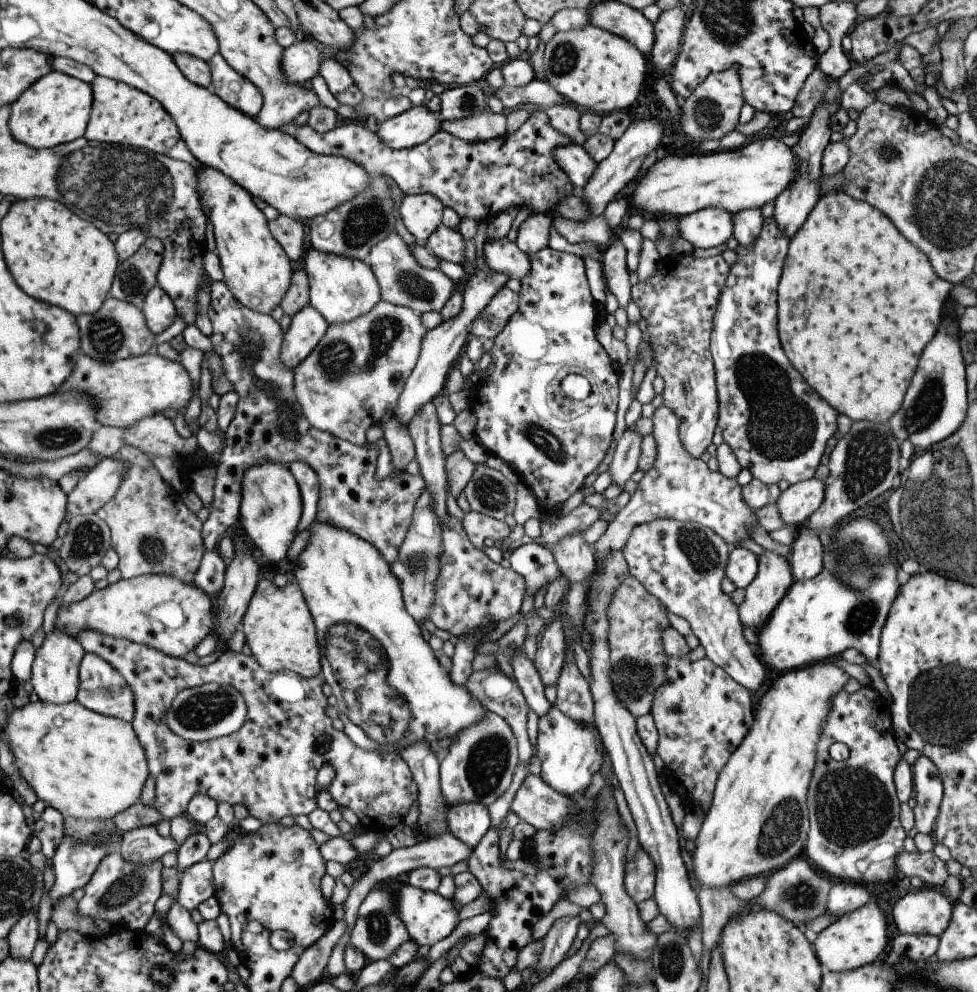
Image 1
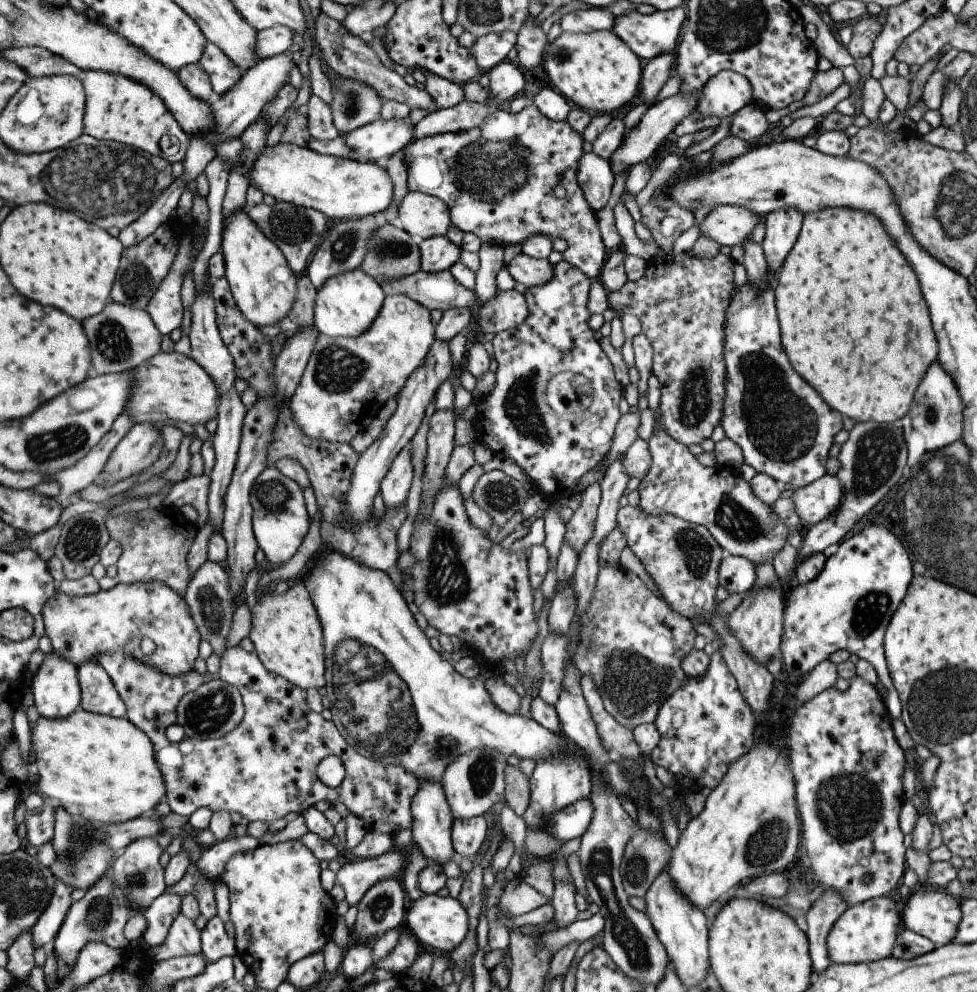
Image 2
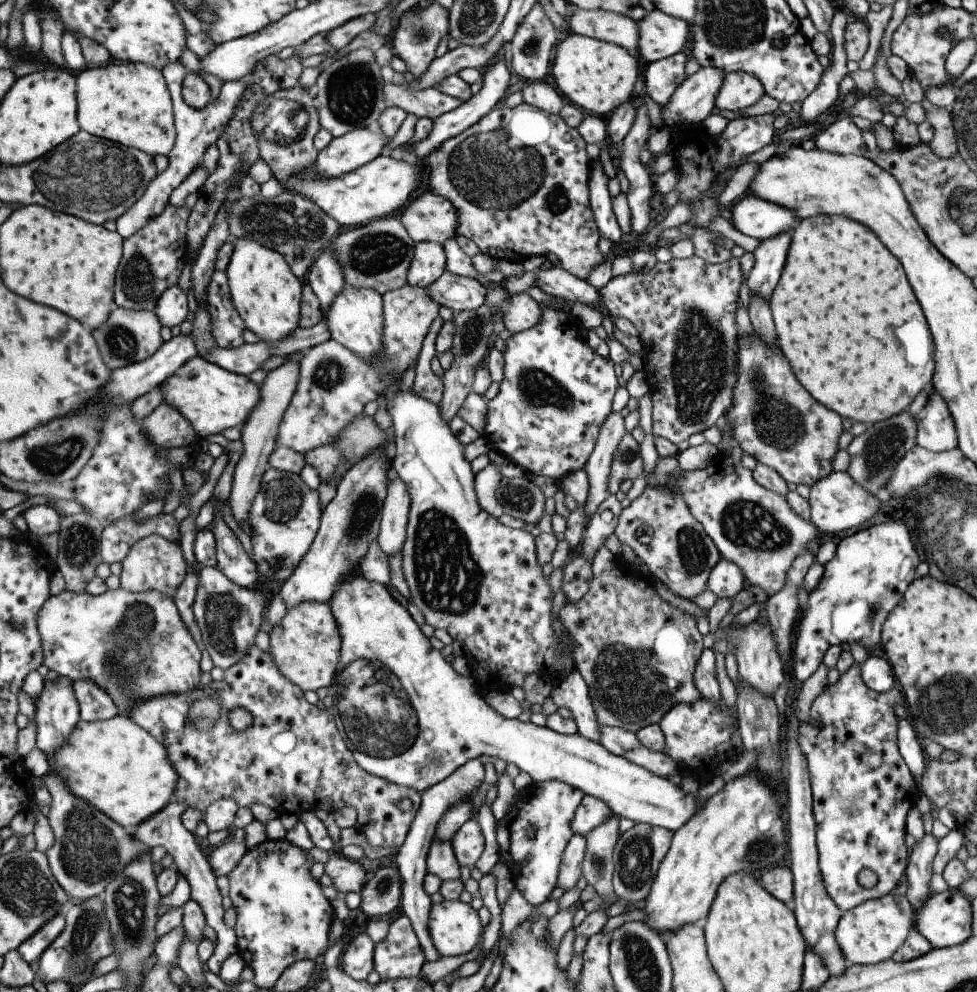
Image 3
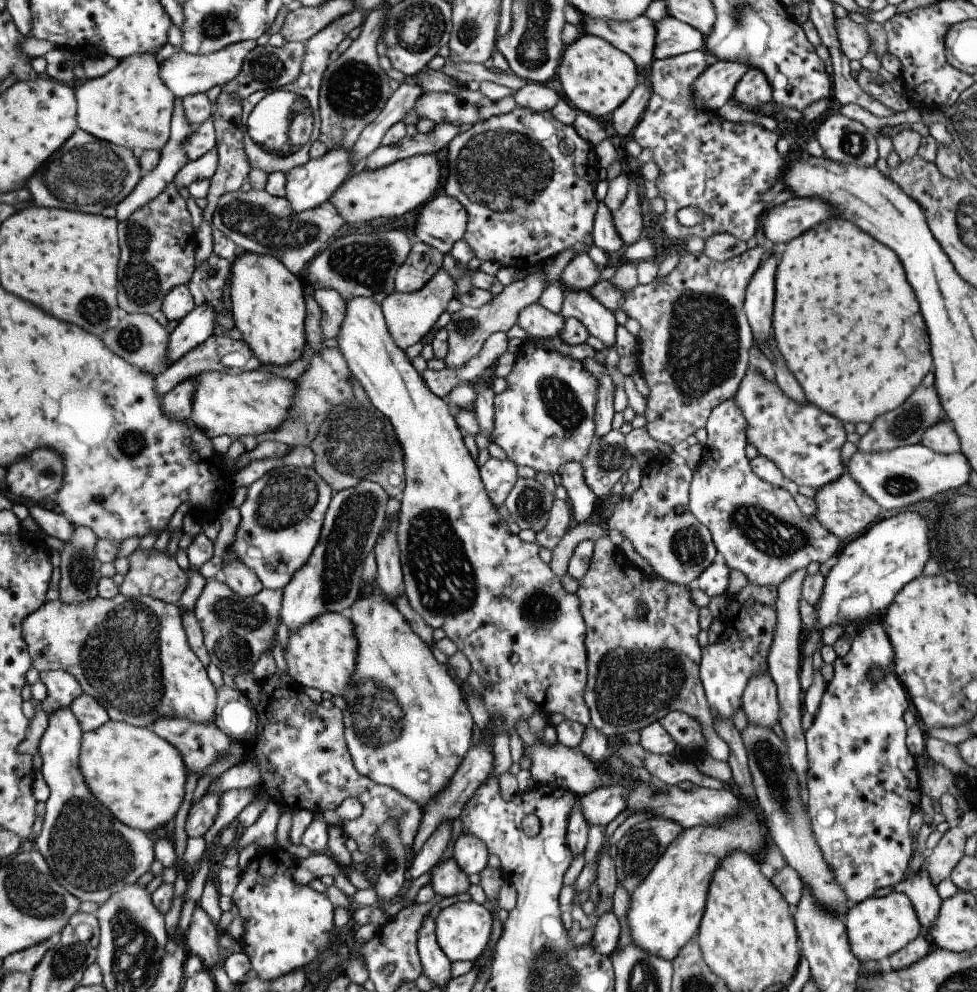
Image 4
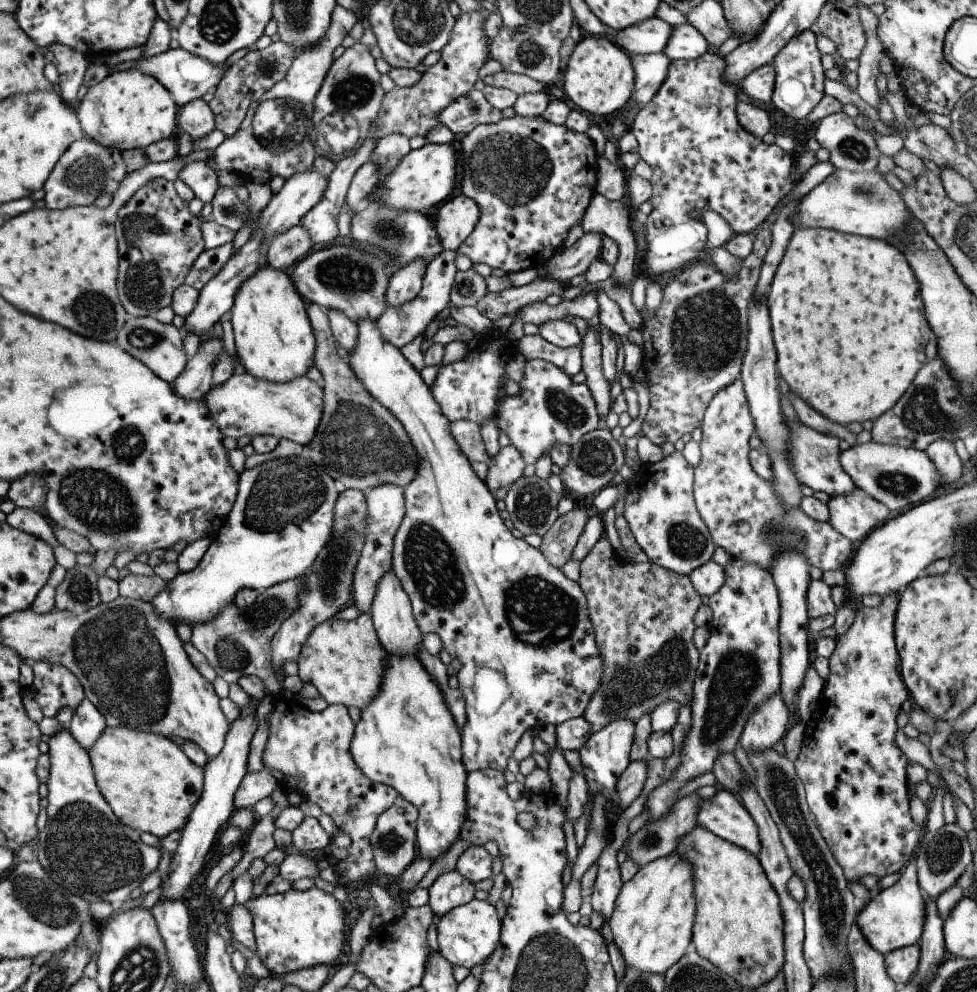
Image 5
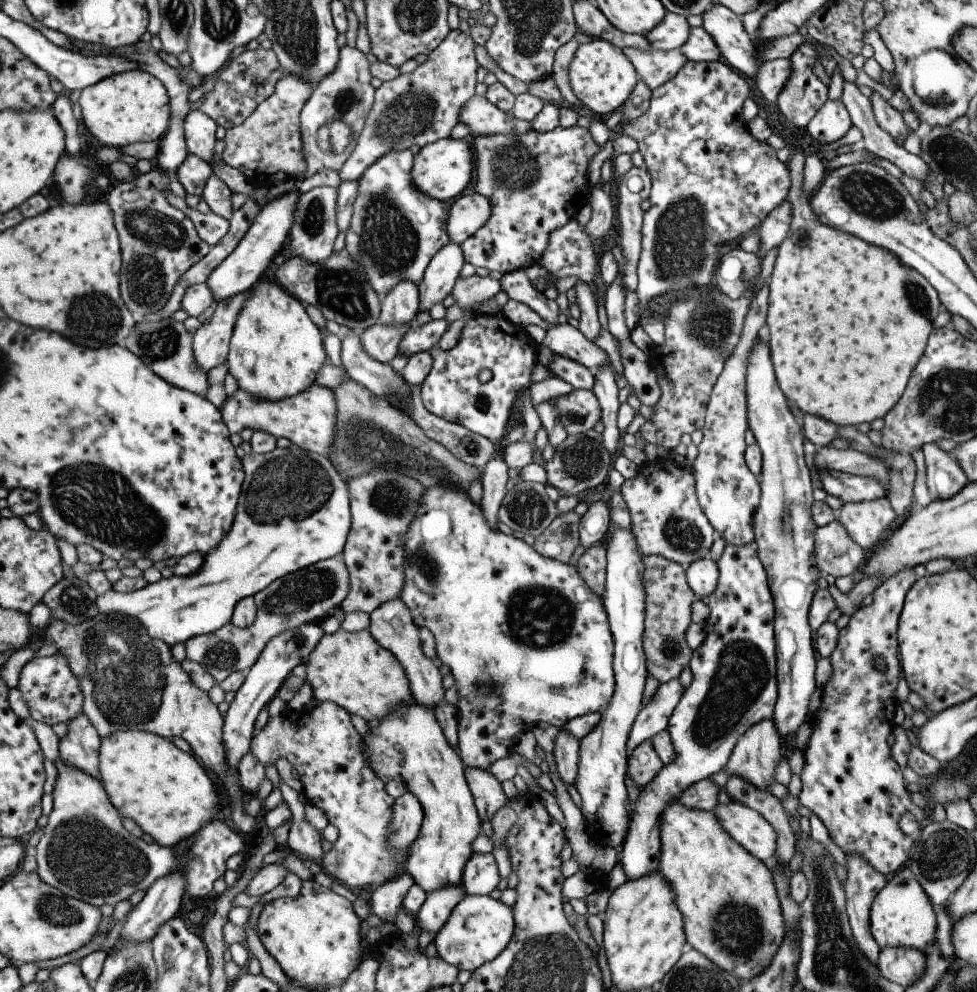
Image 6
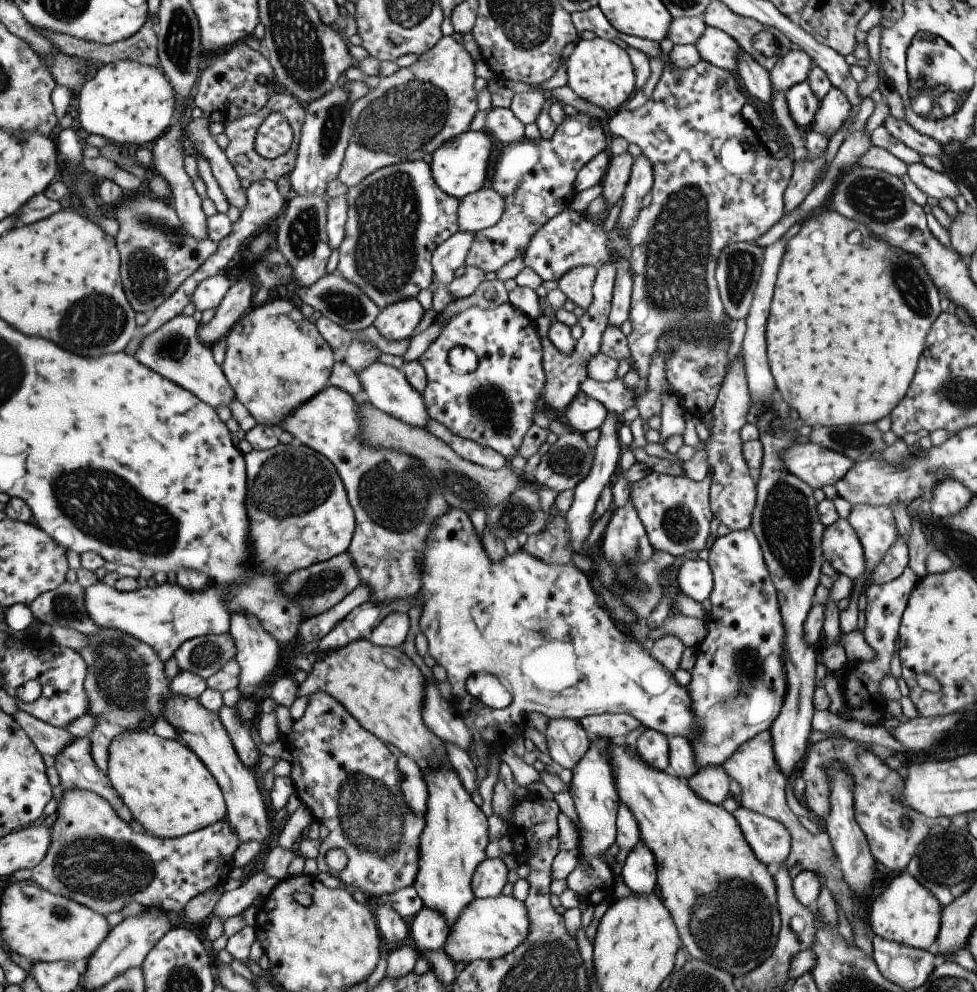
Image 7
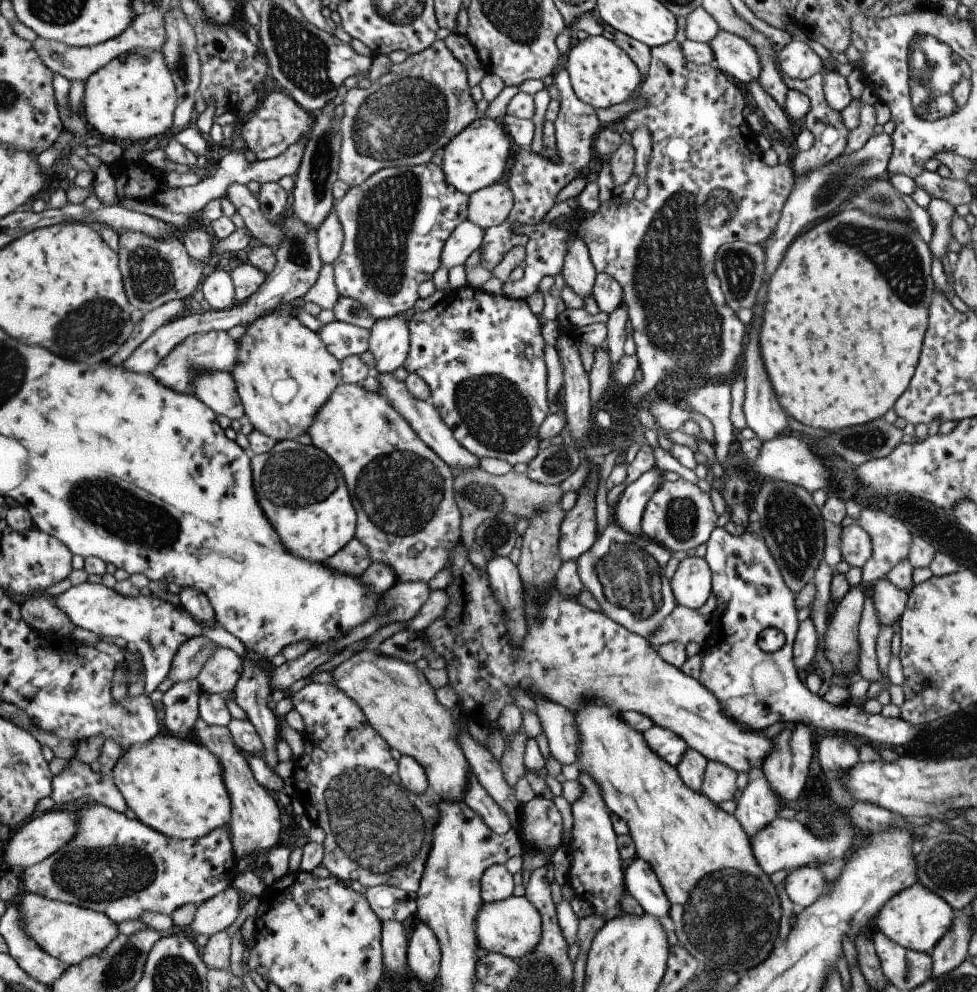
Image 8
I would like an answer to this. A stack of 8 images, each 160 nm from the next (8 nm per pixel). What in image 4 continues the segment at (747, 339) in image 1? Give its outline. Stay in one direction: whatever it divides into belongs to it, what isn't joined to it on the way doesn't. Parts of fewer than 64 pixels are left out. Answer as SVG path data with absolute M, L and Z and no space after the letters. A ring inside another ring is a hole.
M755 369L746 371L738 384L738 389L732 398L741 416L745 419L746 441L755 447L758 454L770 460L785 477L795 482L797 486L811 486L815 490L828 482L836 481L841 477L845 468L841 465L839 448L845 442L845 431L842 422L832 414L815 408L814 404L795 402L785 396L774 382L769 382L759 371Z

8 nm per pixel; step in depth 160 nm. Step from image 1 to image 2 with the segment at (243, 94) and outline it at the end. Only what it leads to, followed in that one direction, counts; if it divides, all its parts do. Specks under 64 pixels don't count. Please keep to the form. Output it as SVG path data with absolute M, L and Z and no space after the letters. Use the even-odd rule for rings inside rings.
M205 40L205 49L201 52L198 63L205 74L208 74L212 90L217 96L223 96L242 76L242 72L233 65L233 62L209 40Z

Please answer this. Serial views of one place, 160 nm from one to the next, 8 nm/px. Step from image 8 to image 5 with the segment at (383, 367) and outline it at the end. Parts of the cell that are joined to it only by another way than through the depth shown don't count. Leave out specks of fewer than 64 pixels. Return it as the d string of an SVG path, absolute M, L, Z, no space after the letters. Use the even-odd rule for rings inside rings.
M416 258L392 271L385 293L387 307L397 308L417 296L427 265L425 259Z

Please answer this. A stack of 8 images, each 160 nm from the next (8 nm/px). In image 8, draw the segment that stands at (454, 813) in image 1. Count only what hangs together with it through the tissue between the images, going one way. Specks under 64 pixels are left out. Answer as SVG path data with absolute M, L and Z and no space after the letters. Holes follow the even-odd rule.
M504 864L488 866L480 876L480 897L483 903L504 900L511 896L514 880Z

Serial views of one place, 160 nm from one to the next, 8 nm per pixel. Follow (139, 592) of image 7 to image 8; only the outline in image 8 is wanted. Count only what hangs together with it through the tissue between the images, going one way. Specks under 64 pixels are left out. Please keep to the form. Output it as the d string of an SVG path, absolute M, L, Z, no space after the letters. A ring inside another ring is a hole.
M89 583L71 587L67 592L56 598L56 603L75 621L77 626L93 631L98 636L113 636L130 647L139 650L144 661L145 686L143 694L151 696L159 684L169 678L170 670L181 645L191 637L205 636L219 647L235 651L241 658L248 652L235 635L215 621L210 625L202 625L193 618L181 603L177 606L150 595L126 597L114 588L107 588L105 584Z

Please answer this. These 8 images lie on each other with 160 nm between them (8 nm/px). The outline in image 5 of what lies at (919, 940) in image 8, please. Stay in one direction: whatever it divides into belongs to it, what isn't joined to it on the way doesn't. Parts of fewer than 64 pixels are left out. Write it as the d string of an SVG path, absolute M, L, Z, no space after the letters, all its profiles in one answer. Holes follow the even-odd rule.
M914 855L900 873L899 880L896 880L890 887L881 889L876 896L870 898L857 911L854 920L866 944L883 956L892 950L917 943L922 931L924 901L919 895Z

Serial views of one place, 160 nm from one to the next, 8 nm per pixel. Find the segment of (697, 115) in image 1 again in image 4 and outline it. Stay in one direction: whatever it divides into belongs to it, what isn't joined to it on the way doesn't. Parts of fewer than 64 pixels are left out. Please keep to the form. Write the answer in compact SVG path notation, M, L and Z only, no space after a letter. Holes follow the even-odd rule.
M748 68L737 79L732 91L732 99L744 109L754 110L772 100L769 83L757 69Z

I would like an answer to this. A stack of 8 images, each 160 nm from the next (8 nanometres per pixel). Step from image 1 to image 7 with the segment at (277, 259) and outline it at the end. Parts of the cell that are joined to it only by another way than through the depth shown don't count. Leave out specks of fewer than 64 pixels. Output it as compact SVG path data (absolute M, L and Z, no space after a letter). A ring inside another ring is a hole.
M281 298L261 300L235 322L224 338L225 353L220 369L232 386L234 398L247 409L256 424L272 428L302 402L322 388L333 366L332 348L315 325L299 309Z

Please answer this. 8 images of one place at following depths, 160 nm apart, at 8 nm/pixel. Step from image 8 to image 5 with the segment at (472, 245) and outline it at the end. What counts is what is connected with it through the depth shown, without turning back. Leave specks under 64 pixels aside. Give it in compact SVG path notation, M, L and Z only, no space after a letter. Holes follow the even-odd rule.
M441 251L437 253L424 268L422 285L415 298L400 304L397 308L385 307L376 318L376 325L380 335L393 346L400 349L404 344L411 342L425 330L429 324L444 308L450 305L449 291L453 284L455 273L458 271L454 265L456 251Z

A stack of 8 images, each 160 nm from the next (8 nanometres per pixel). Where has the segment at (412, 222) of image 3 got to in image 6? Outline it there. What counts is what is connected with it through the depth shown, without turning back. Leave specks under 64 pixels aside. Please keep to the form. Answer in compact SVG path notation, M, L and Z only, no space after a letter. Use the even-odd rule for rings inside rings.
M469 191L449 206L445 230L449 243L460 245L489 218L490 206L487 197Z

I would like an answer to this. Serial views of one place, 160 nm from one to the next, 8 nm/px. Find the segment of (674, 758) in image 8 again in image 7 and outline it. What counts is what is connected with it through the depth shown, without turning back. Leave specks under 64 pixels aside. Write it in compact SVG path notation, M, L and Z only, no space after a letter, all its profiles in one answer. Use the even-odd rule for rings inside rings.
M647 729L636 740L634 752L647 766L661 772L668 771L668 740L664 734Z

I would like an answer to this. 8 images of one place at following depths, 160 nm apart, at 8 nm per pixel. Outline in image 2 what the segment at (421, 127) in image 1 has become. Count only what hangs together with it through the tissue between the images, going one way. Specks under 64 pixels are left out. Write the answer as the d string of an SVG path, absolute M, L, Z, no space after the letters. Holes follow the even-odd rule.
M408 118L403 120L374 120L370 124L343 135L345 145L358 155L359 161L392 158L413 138L413 125Z

